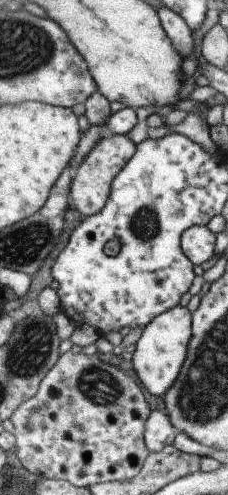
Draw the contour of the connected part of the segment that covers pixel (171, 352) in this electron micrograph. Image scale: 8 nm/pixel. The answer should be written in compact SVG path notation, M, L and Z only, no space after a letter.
M178 306L160 317L154 319L136 343L133 363L142 383L154 395L162 398L179 380L186 360L189 357L190 346L194 335L193 314L187 306Z

